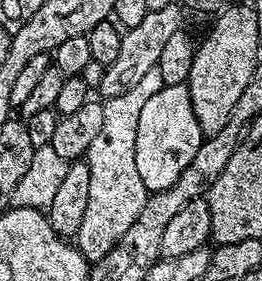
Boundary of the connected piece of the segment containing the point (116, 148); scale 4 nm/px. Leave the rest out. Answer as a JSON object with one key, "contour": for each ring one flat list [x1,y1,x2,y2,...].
{"contour":[[155,67,147,71,131,89,119,97,104,101,103,127,87,153,91,170,91,199,87,201,87,211,83,213,83,223,75,237,77,247,91,264,102,260,118,244,119,238,123,238,123,234,131,228,131,222,139,218,139,210,143,210,147,199,147,182,139,178,139,166,135,166,139,114,144,104,164,87,163,74,159,74]]}

